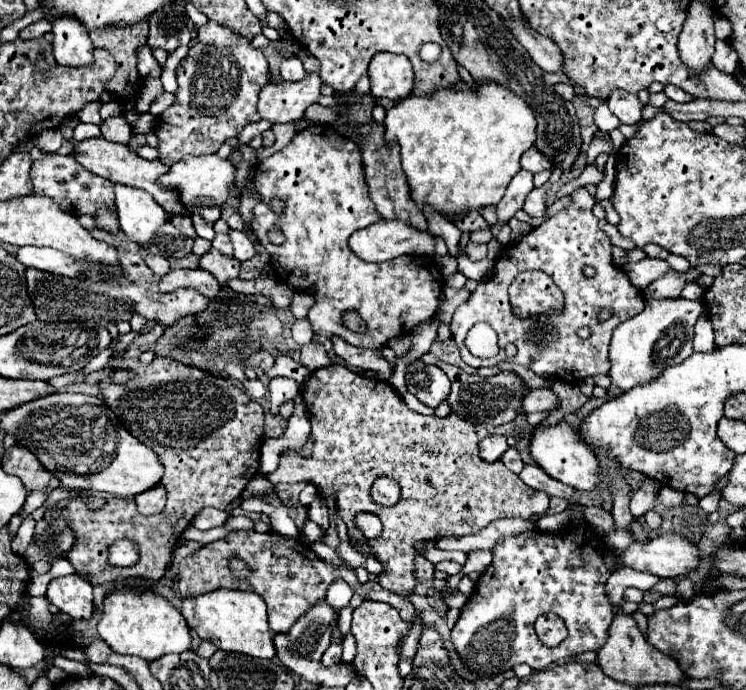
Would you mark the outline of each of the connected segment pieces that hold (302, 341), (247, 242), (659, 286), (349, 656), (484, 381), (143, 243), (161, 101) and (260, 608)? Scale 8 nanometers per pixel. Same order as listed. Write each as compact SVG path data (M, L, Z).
M297 320L295 326L293 326L293 340L299 344L299 346L305 346L309 344L313 338L313 330L311 330L311 324L307 320Z
M231 230L229 236L231 236L231 242L233 242L235 258L237 258L239 262L245 262L245 260L249 260L249 258L255 256L255 246L253 246L253 242L251 242L251 238L249 238L247 234Z
M687 270L683 274L679 272L671 272L661 276L659 280L655 280L653 284L649 284L649 288L643 292L643 296L647 300L665 300L665 298L679 298L685 280L695 280L699 276L697 270Z
M349 633L343 640L342 661L350 663L356 655L356 641L354 636Z
M430 353L423 355L423 361L443 368L443 372L451 380L451 394L447 398L451 408L459 410L459 414L467 414L467 418L475 418L475 424L505 424L505 422L511 422L521 412L521 396L523 396L525 384L517 374L499 372L497 376L481 378L479 374L467 374L457 366L445 364Z
M115 184L115 204L121 230L127 238L145 250L151 248L157 230L167 224L169 214L147 192L123 184Z
M165 92L165 94L161 94L161 96L151 104L149 112L151 112L153 116L159 116L163 110L167 110L169 106L173 106L173 102L175 102L175 96L169 94L169 92Z
M213 590L199 596L187 596L179 600L179 612L201 640L213 642L219 650L241 652L255 658L275 656L273 634L267 622L267 606L255 592Z

